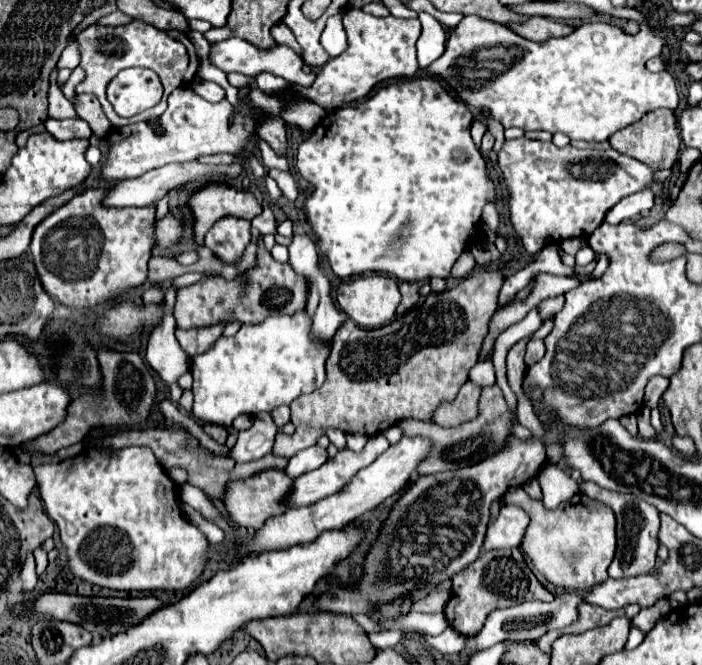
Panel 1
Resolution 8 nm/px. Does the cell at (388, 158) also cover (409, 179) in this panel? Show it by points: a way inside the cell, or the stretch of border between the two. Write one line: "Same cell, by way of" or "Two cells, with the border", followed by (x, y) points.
Same cell, by way of (393, 174)

